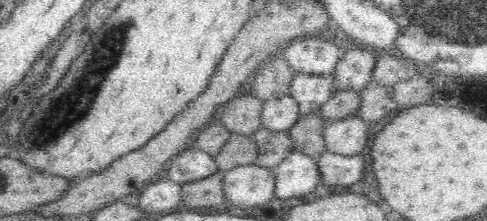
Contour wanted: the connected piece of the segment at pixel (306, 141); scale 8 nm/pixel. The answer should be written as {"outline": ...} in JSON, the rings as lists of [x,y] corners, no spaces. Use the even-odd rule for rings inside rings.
{"outline":[[[319,111],[301,115],[293,124],[290,134],[293,138],[294,150],[300,150],[319,158],[328,149],[325,147],[324,132],[328,121]]]}

